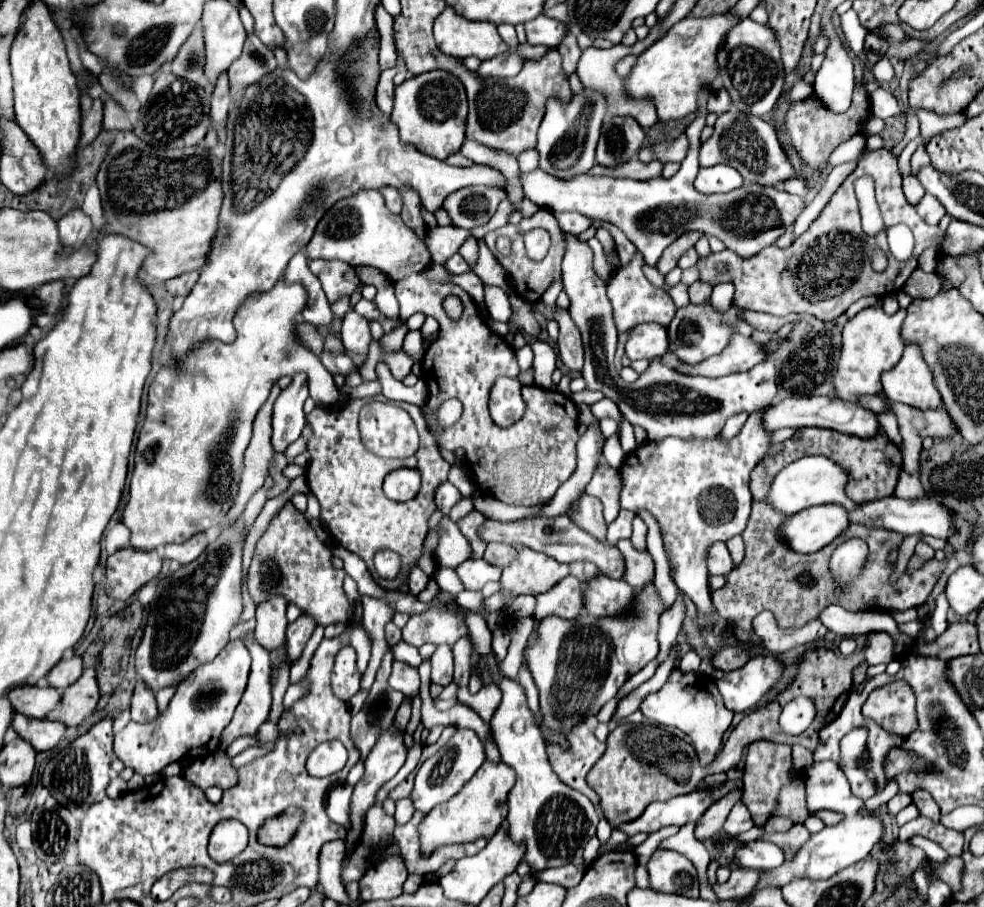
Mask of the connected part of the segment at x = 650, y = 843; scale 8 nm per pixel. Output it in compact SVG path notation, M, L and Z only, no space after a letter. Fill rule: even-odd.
M669 825L669 827L665 827L665 829L659 829L657 833L649 835L649 839L647 839L645 843L641 843L641 845L635 849L635 857L637 857L639 865L645 865L645 863L649 861L649 857L653 855L653 851L659 847L659 843L661 843L665 837L671 837L671 835L675 835L677 831L679 831L679 827L675 827L675 825Z

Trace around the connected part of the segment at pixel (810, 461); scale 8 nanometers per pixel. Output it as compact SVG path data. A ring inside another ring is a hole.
M803 457L777 473L777 477L771 483L771 489L767 493L765 503L783 515L793 515L793 513L803 511L807 507L825 505L825 503L839 503L848 511L853 511L853 509L857 509L857 504L847 499L845 483L847 483L845 469L837 467L837 463L833 463L831 459Z

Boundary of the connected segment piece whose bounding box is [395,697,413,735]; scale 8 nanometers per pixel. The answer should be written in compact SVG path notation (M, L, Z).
M405 699L403 701L403 705L399 707L399 711L397 711L397 715L395 715L395 721L397 721L397 729L401 731L401 735L405 733L405 727L407 727L407 721L409 721L409 717L411 717L411 701L413 699Z

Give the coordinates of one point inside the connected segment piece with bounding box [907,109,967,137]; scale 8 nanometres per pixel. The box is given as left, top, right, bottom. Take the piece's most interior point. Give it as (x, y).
(930, 124)

